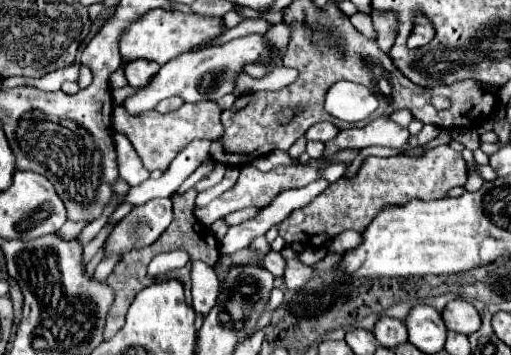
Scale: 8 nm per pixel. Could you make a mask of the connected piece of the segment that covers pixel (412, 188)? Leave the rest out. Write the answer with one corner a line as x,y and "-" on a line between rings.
450,146
430,148
422,158
418,156
392,156
376,158
368,156
360,172
354,178
346,174
330,184
322,194
318,194
308,206
294,210
286,220
278,224
278,234
286,242
302,242
304,246
326,246
332,238
344,230
360,232
386,204
404,204
412,198
436,200
446,198
448,190
454,186
464,186
468,178
466,162
460,152
454,152

